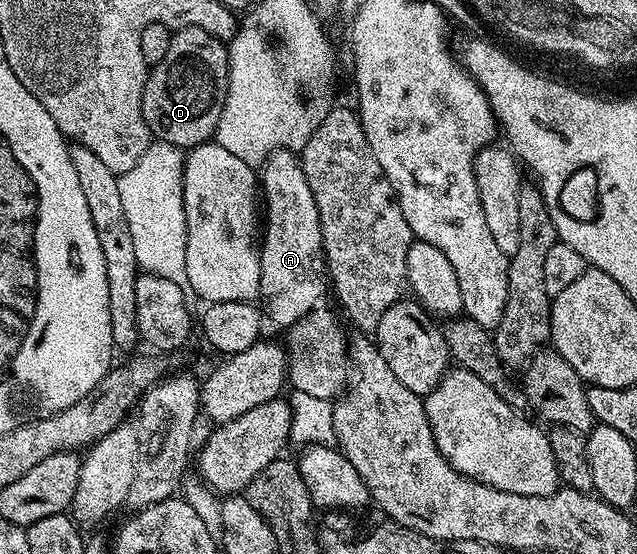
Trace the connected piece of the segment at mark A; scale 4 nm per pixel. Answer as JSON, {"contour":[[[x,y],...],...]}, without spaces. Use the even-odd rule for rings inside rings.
{"contour":[[[277,149],[271,154],[260,170],[259,185],[263,190],[259,301],[268,320],[270,317],[275,324],[288,327],[318,308],[320,301],[317,300],[327,289],[325,239],[321,234],[319,207],[301,166],[301,158],[292,149]]]}

